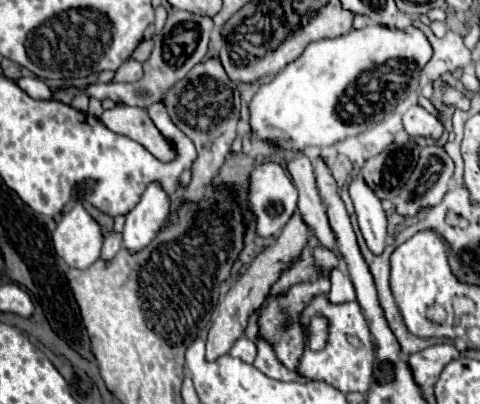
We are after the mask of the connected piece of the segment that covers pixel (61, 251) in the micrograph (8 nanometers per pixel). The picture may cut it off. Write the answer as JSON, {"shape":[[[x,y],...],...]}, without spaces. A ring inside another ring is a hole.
{"shape":[[[75,204],[71,212],[63,216],[53,232],[53,246],[57,256],[69,266],[85,270],[99,260],[103,234],[99,224],[85,212],[81,204]]]}

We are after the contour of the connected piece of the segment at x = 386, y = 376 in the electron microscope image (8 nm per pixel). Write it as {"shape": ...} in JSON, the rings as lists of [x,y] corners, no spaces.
{"shape":[[[383,362],[383,364],[375,364],[375,378],[377,382],[383,382],[383,380],[393,380],[395,378],[395,372],[393,372],[393,366]]]}

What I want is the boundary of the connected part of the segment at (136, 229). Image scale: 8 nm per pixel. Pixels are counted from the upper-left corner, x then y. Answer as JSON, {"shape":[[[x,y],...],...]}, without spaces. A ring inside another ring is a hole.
{"shape":[[[149,184],[139,204],[133,208],[133,212],[129,212],[129,216],[125,216],[125,228],[121,232],[123,248],[129,250],[129,254],[137,254],[149,246],[165,226],[167,216],[169,196],[165,196],[157,184]]]}

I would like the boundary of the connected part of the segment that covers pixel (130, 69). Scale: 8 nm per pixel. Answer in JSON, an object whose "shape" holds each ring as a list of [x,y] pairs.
{"shape":[[[129,58],[115,70],[115,76],[113,76],[111,82],[127,84],[127,82],[137,82],[139,78],[141,78],[141,62]]]}

